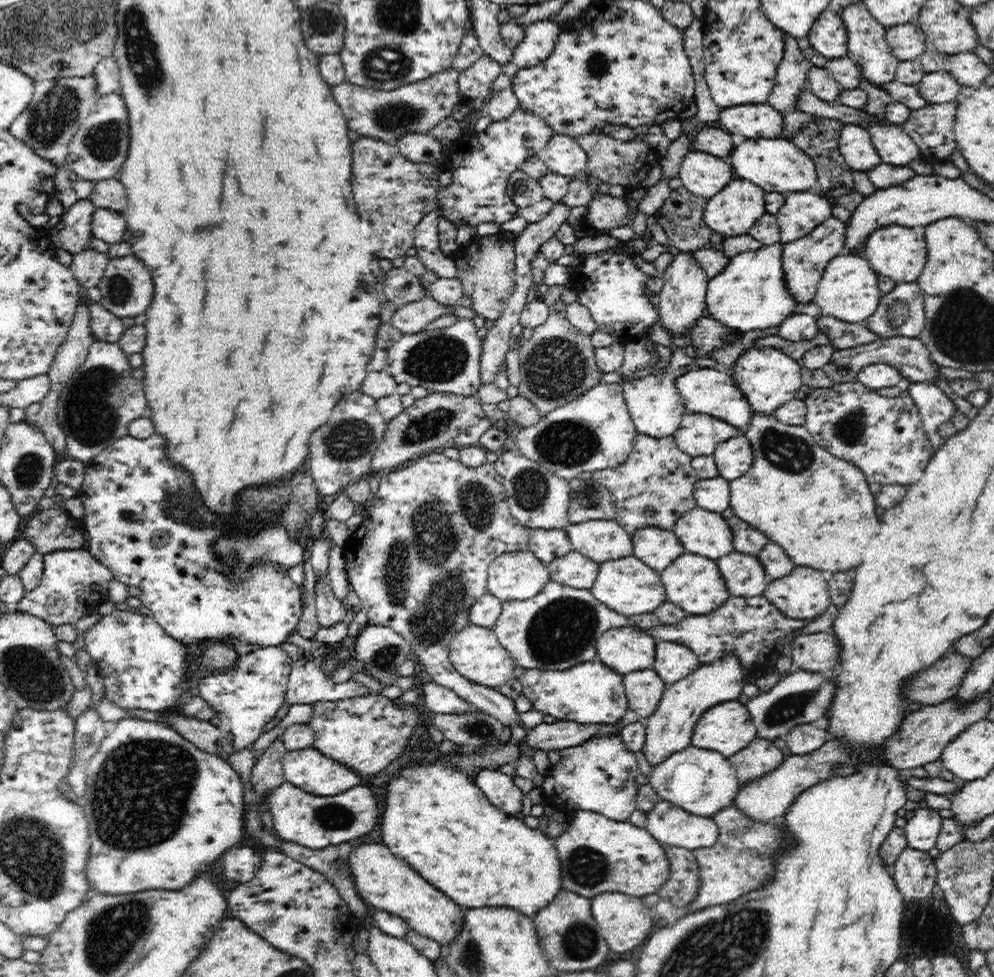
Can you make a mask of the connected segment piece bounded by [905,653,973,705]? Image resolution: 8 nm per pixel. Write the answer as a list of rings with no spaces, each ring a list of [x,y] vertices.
[[[960,653],[946,656],[905,688],[907,698],[912,703],[924,705],[936,705],[946,698],[953,698],[960,690],[966,672],[970,672],[972,662],[970,657]]]

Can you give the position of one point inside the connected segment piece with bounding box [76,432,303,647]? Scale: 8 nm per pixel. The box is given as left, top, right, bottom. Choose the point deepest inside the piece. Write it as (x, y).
(146, 523)

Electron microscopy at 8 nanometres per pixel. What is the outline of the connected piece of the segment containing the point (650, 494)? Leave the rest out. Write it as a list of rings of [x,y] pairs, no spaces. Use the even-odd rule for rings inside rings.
[[[637,433],[634,447],[626,462],[613,469],[594,471],[591,478],[603,484],[614,495],[616,516],[614,520],[627,532],[632,534],[638,529],[658,527],[672,530],[682,514],[696,507],[694,498],[695,482],[700,478],[691,465],[692,456],[682,452],[676,445],[674,435],[663,438],[653,438],[646,434]]]

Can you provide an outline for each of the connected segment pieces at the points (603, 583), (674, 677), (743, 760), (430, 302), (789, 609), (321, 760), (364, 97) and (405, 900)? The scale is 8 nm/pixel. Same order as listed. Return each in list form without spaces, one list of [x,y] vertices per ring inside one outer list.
[[[633,554],[624,558],[610,560],[610,562],[599,563],[597,579],[595,580],[591,593],[608,608],[631,617],[635,614],[653,612],[666,600],[664,586],[660,584],[660,576],[653,568],[648,568],[642,559]]]
[[[656,642],[653,670],[666,684],[679,682],[696,668],[699,668],[698,656],[686,646],[676,642]]]
[[[756,737],[746,748],[728,757],[741,784],[755,782],[780,766],[783,754],[772,741]]]
[[[426,296],[422,300],[410,302],[397,309],[391,317],[390,323],[402,334],[414,334],[424,330],[427,324],[442,314],[450,314],[448,307],[439,304],[431,296]]]
[[[794,568],[788,576],[769,580],[762,595],[790,619],[815,619],[833,603],[827,576],[813,568]]]
[[[314,748],[288,751],[283,758],[285,781],[314,795],[334,796],[361,784],[356,770]]]
[[[453,66],[432,74],[418,82],[406,84],[396,90],[381,91],[344,82],[331,86],[334,100],[340,105],[346,117],[349,130],[356,130],[361,136],[370,136],[391,144],[408,131],[426,134],[431,132],[440,120],[450,116],[460,101],[458,98],[459,70]]]
[[[364,844],[353,848],[346,858],[350,877],[354,879],[354,889],[360,899],[381,911],[402,918],[412,929],[433,938],[441,945],[447,944],[462,930],[462,908],[450,902],[440,890],[430,886],[420,878],[402,858],[392,854],[384,844]]]

